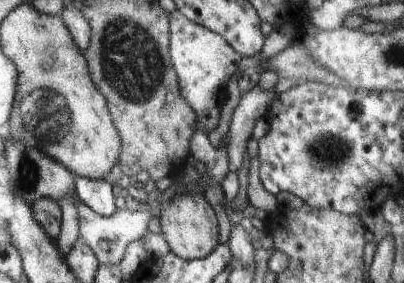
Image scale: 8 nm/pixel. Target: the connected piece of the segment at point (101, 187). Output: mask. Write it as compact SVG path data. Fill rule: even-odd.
M76 176L75 184L78 199L96 214L110 217L117 212L114 199L118 191L109 183L108 179L90 180Z

